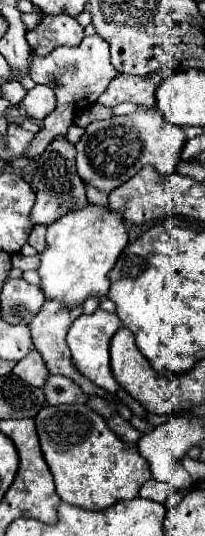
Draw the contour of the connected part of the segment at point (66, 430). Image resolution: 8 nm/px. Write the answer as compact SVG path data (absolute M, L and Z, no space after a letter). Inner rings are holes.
M46 405L38 415L36 415L36 429L42 445L44 459L54 475L56 489L62 501L68 501L72 505L80 505L90 511L102 511L118 501L138 497L138 489L152 479L148 461L140 455L140 451L132 445L122 443L114 431L108 427L108 423L92 411L88 405Z

